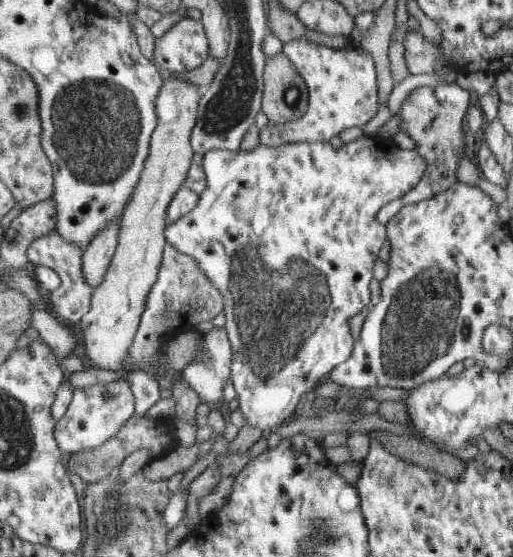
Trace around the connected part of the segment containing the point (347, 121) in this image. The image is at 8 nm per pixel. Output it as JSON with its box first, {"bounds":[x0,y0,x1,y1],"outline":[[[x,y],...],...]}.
{"bounds":[260,37,380,148],"outline":[[[306,37],[289,41],[283,45],[282,51],[305,79],[309,110],[300,119],[288,123],[266,124],[260,129],[260,145],[277,148],[287,143],[328,142],[344,129],[363,128],[378,115],[380,87],[374,57],[368,51],[357,50],[354,46],[338,50],[338,47],[323,46]]]}

